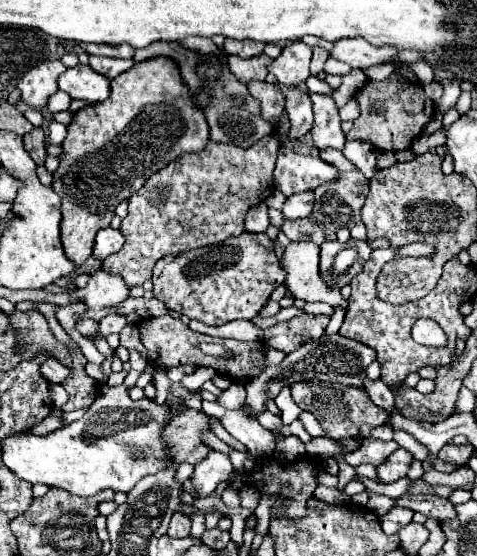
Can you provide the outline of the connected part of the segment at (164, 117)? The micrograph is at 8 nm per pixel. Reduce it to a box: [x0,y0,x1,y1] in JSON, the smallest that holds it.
[53,56,209,266]

